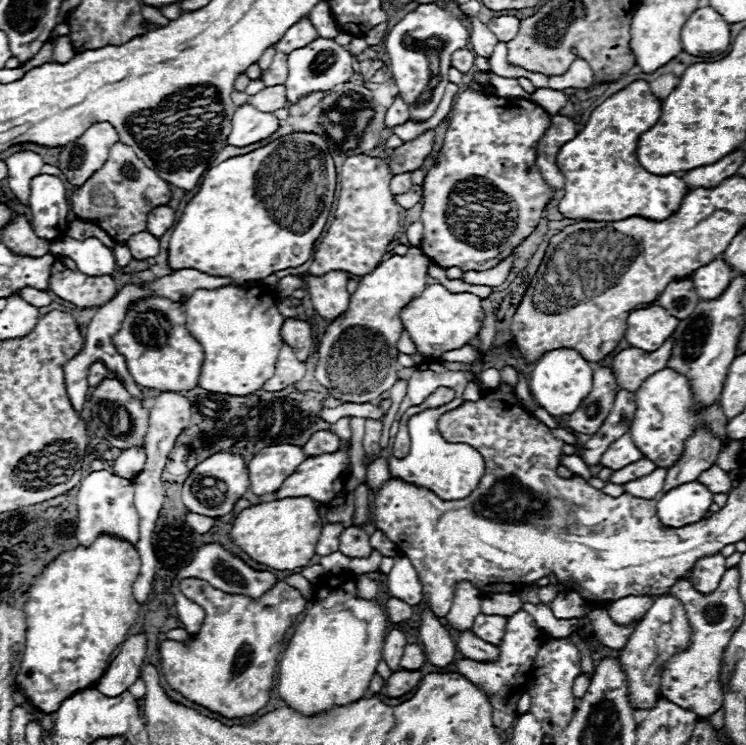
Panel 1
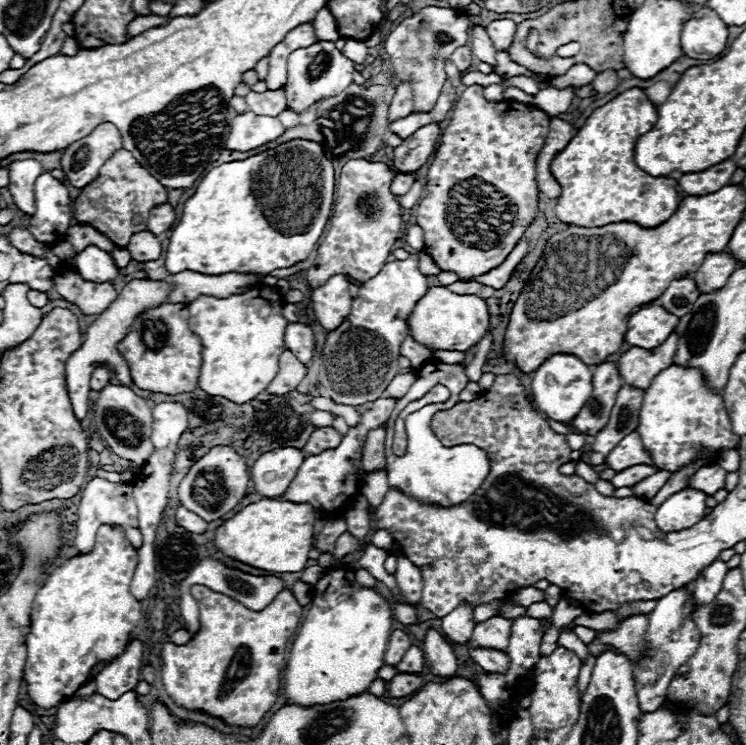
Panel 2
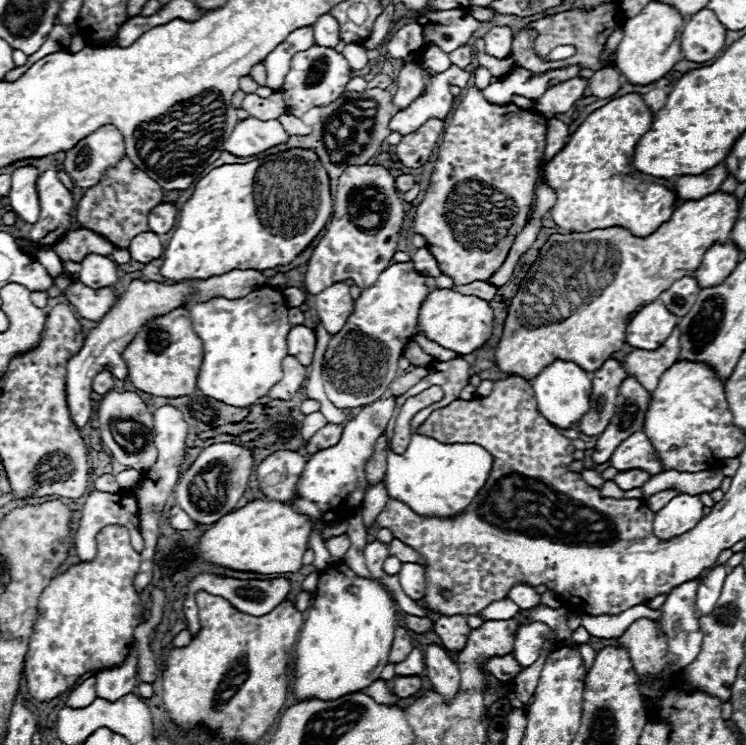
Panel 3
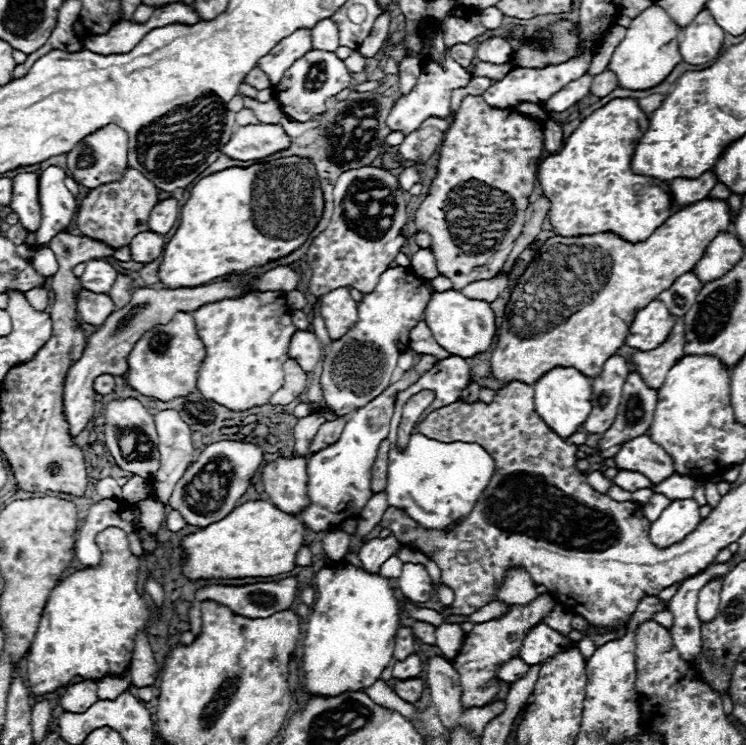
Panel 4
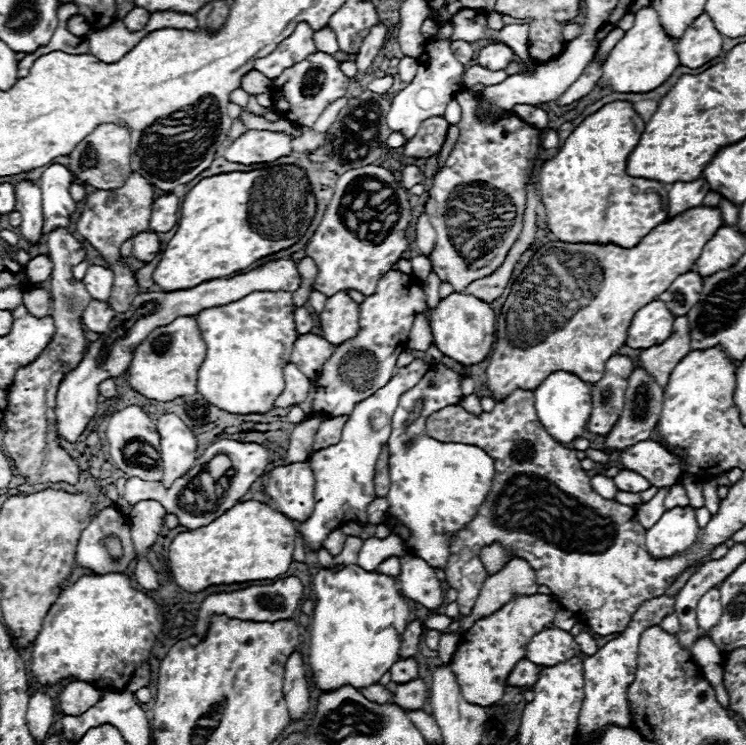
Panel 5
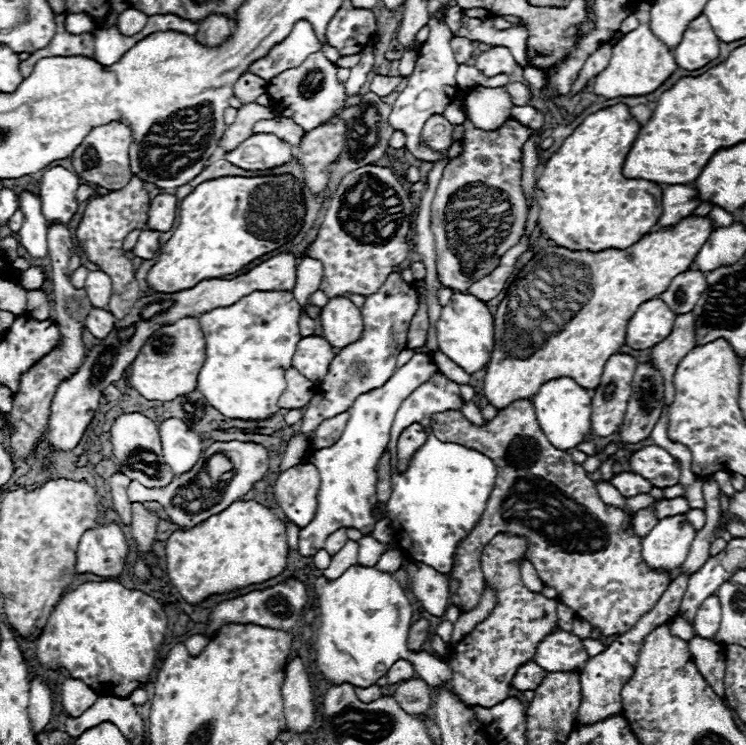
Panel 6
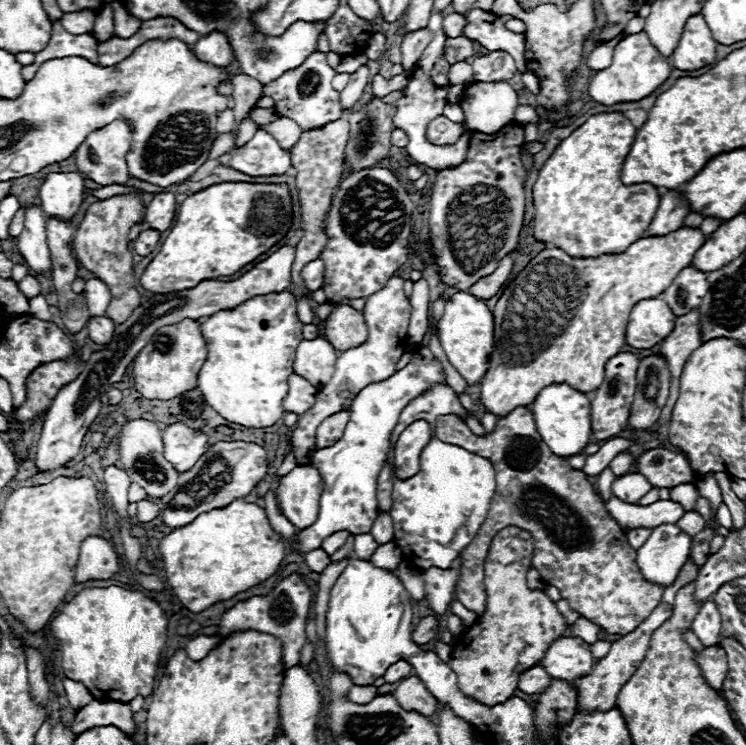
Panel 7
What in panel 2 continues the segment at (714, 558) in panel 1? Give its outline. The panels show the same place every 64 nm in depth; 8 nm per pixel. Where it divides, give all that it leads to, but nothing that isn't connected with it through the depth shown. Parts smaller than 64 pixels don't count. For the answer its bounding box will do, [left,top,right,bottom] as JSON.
[690,560,728,604]

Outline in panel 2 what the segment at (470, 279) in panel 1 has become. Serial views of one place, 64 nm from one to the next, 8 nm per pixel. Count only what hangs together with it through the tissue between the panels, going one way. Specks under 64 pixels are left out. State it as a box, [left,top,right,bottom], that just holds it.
[472,240,526,290]

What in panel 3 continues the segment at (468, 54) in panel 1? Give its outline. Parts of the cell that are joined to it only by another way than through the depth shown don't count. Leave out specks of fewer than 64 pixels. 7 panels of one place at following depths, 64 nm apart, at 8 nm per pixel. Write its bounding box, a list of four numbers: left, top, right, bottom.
[448,44,474,68]

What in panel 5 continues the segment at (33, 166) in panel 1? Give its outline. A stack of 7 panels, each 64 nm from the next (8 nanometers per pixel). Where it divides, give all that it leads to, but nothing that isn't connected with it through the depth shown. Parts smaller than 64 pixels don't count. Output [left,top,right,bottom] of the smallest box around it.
[14,180,42,244]

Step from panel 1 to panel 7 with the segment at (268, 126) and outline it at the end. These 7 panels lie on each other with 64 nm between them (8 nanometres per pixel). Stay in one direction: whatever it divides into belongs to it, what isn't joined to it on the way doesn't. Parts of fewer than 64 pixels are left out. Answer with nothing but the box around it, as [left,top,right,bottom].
[230,130,290,176]

